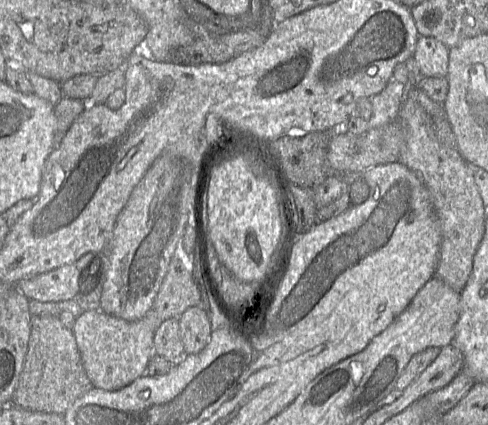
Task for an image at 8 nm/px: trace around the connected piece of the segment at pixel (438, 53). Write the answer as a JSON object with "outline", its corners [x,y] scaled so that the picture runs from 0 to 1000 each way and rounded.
{"outline":[[[859,87],[848,129],[865,181],[914,181],[920,113],[885,87]]]}

